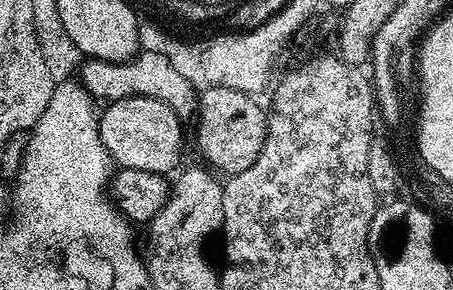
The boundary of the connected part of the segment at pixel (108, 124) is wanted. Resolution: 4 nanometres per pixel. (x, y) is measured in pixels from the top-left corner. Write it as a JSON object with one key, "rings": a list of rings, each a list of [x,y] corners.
{"rings":[[[124,97],[122,101],[110,101],[104,106],[99,120],[103,147],[120,168],[134,168],[169,175],[181,165],[179,163],[181,161],[181,125],[183,121],[182,118],[175,115],[175,111],[171,111],[171,107],[167,107],[165,101],[154,97]]]}

